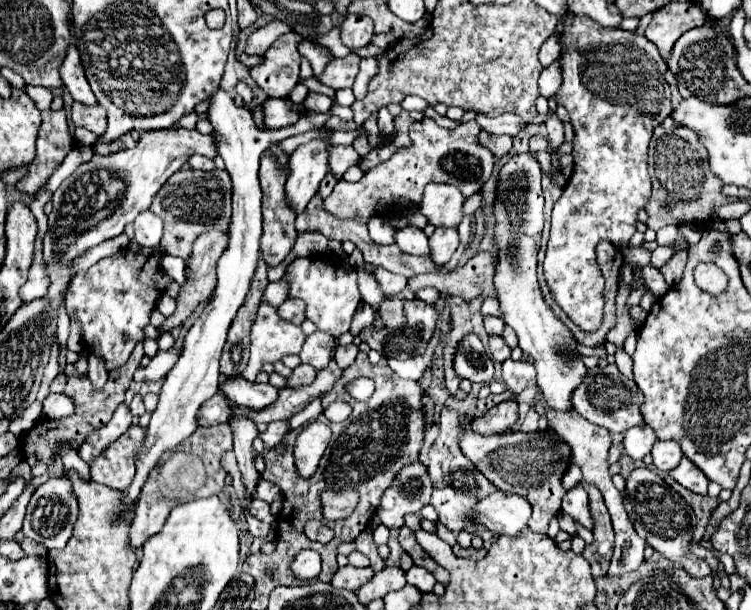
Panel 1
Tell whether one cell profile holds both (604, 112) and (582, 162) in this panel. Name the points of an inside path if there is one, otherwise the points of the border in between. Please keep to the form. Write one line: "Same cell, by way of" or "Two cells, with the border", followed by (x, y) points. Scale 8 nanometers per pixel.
Same cell, by way of (593, 137)

